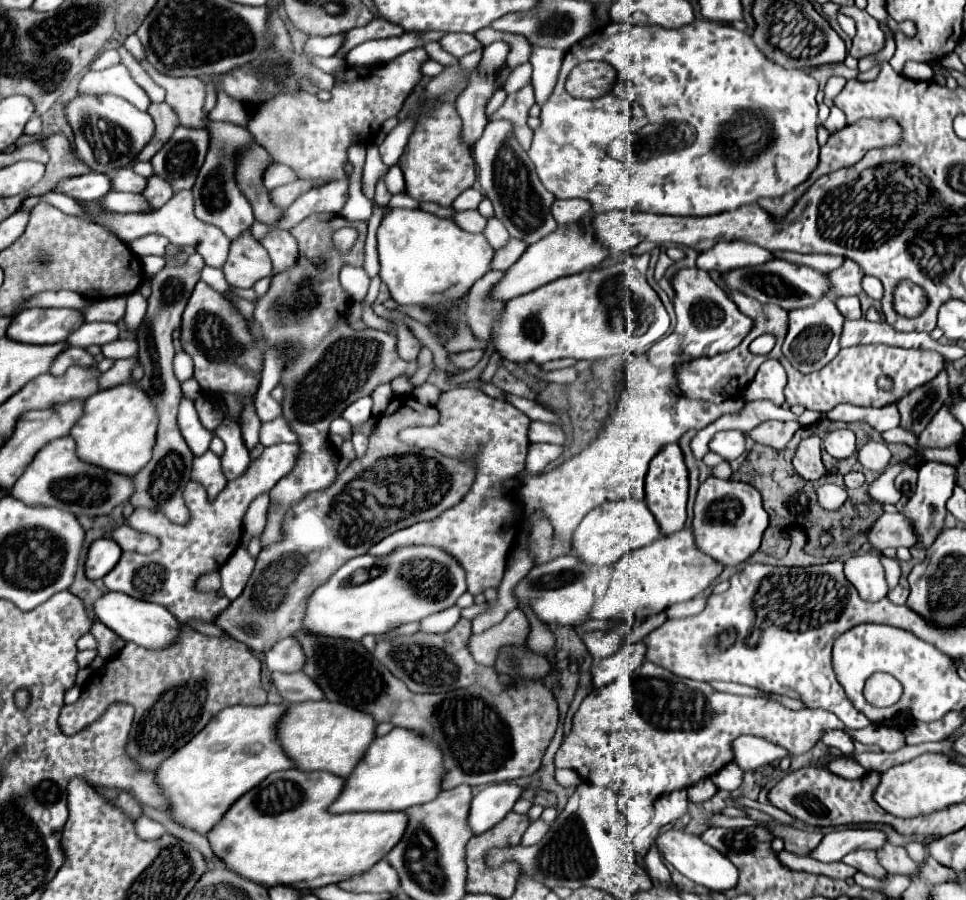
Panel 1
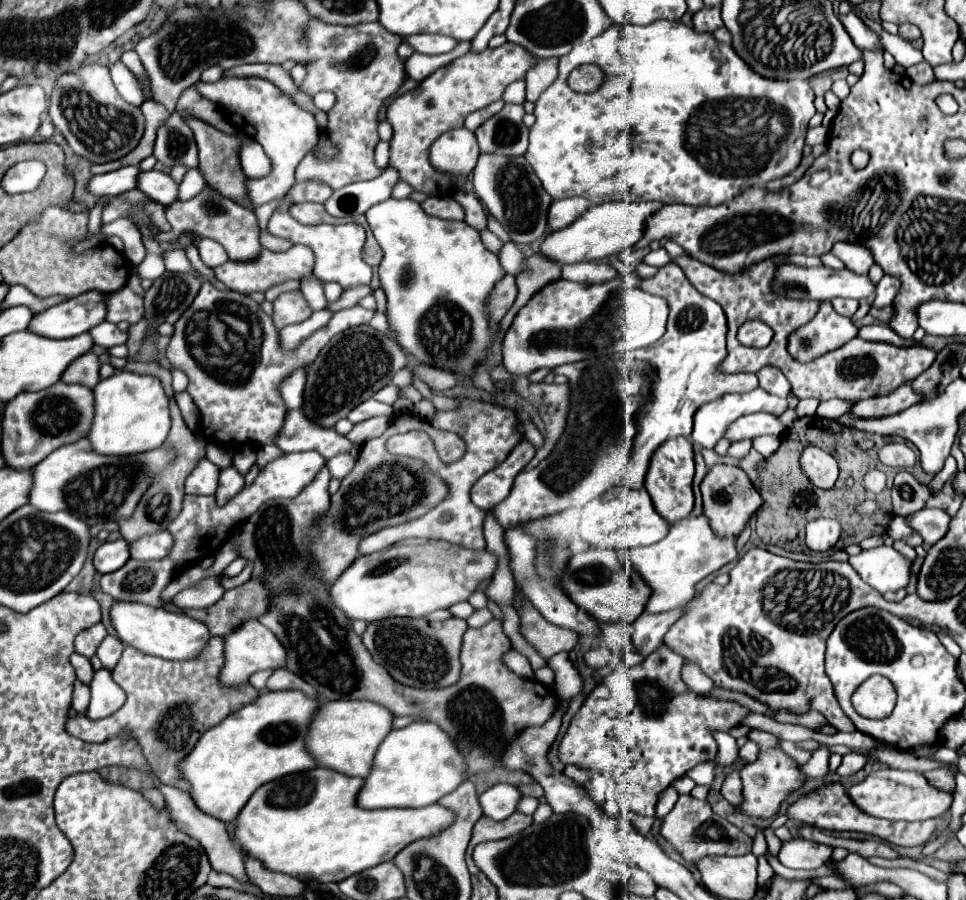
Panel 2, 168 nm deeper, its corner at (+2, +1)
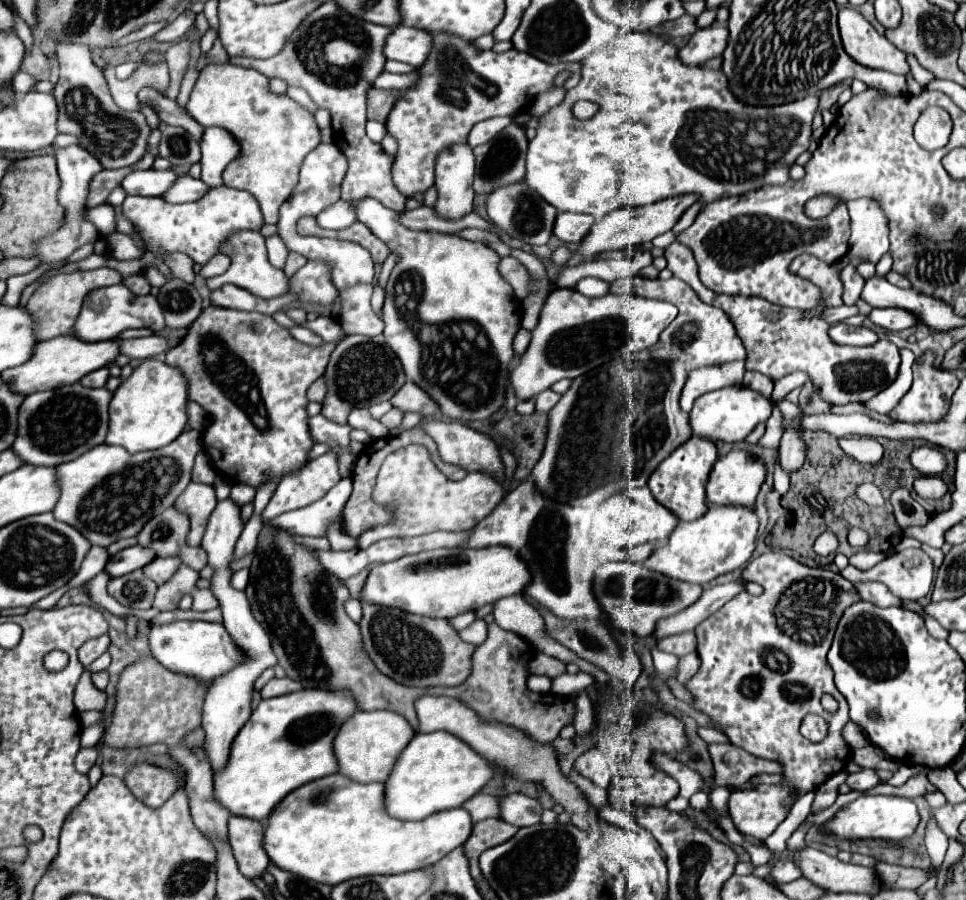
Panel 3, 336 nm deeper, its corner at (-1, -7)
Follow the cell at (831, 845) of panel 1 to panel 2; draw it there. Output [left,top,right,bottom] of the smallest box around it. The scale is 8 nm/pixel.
[778,838,832,870]

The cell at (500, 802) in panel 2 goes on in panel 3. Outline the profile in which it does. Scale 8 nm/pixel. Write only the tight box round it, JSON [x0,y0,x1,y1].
[499,794,541,828]

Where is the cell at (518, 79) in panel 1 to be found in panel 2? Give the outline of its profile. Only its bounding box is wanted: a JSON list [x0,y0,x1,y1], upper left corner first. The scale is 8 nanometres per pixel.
[504,80,526,104]

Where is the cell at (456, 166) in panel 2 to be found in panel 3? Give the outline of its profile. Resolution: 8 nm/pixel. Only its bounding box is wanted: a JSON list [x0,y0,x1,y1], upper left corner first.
[435,144,475,218]

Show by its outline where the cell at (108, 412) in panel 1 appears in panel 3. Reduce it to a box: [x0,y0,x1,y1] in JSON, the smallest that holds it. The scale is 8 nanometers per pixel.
[105,360,187,454]

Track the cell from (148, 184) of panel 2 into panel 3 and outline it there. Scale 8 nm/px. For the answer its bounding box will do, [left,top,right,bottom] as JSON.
[163,176,209,204]

